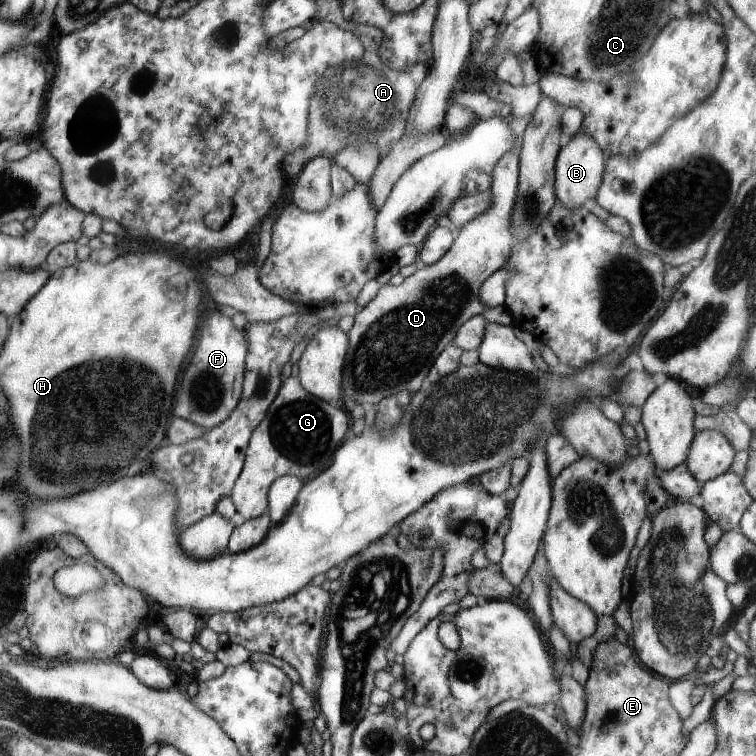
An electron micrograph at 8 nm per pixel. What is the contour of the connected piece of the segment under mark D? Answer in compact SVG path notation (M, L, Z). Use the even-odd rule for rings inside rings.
M520 135L515 145L506 151L494 165L491 172L492 202L486 213L467 222L448 252L431 265L420 265L414 274L404 279L399 285L382 285L376 296L357 312L352 329L347 333L349 338L348 352L341 374L341 401L352 398L358 404L378 404L383 398L394 397L402 391L410 396L426 385L427 374L430 372L434 359L450 344L458 329L474 315L485 316L490 323L512 326L512 315L507 306L489 307L480 298L480 286L492 273L495 273L511 255L513 234L511 231L511 212L519 185L519 152L523 135Z

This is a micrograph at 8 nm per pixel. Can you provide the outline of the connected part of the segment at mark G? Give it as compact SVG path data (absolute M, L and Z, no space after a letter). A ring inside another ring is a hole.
M299 377L281 382L268 412L252 431L242 470L231 490L237 512L246 520L261 518L267 510L270 485L284 475L310 478L332 464L332 456L344 442L352 424L350 413L341 404L331 404L310 394Z

